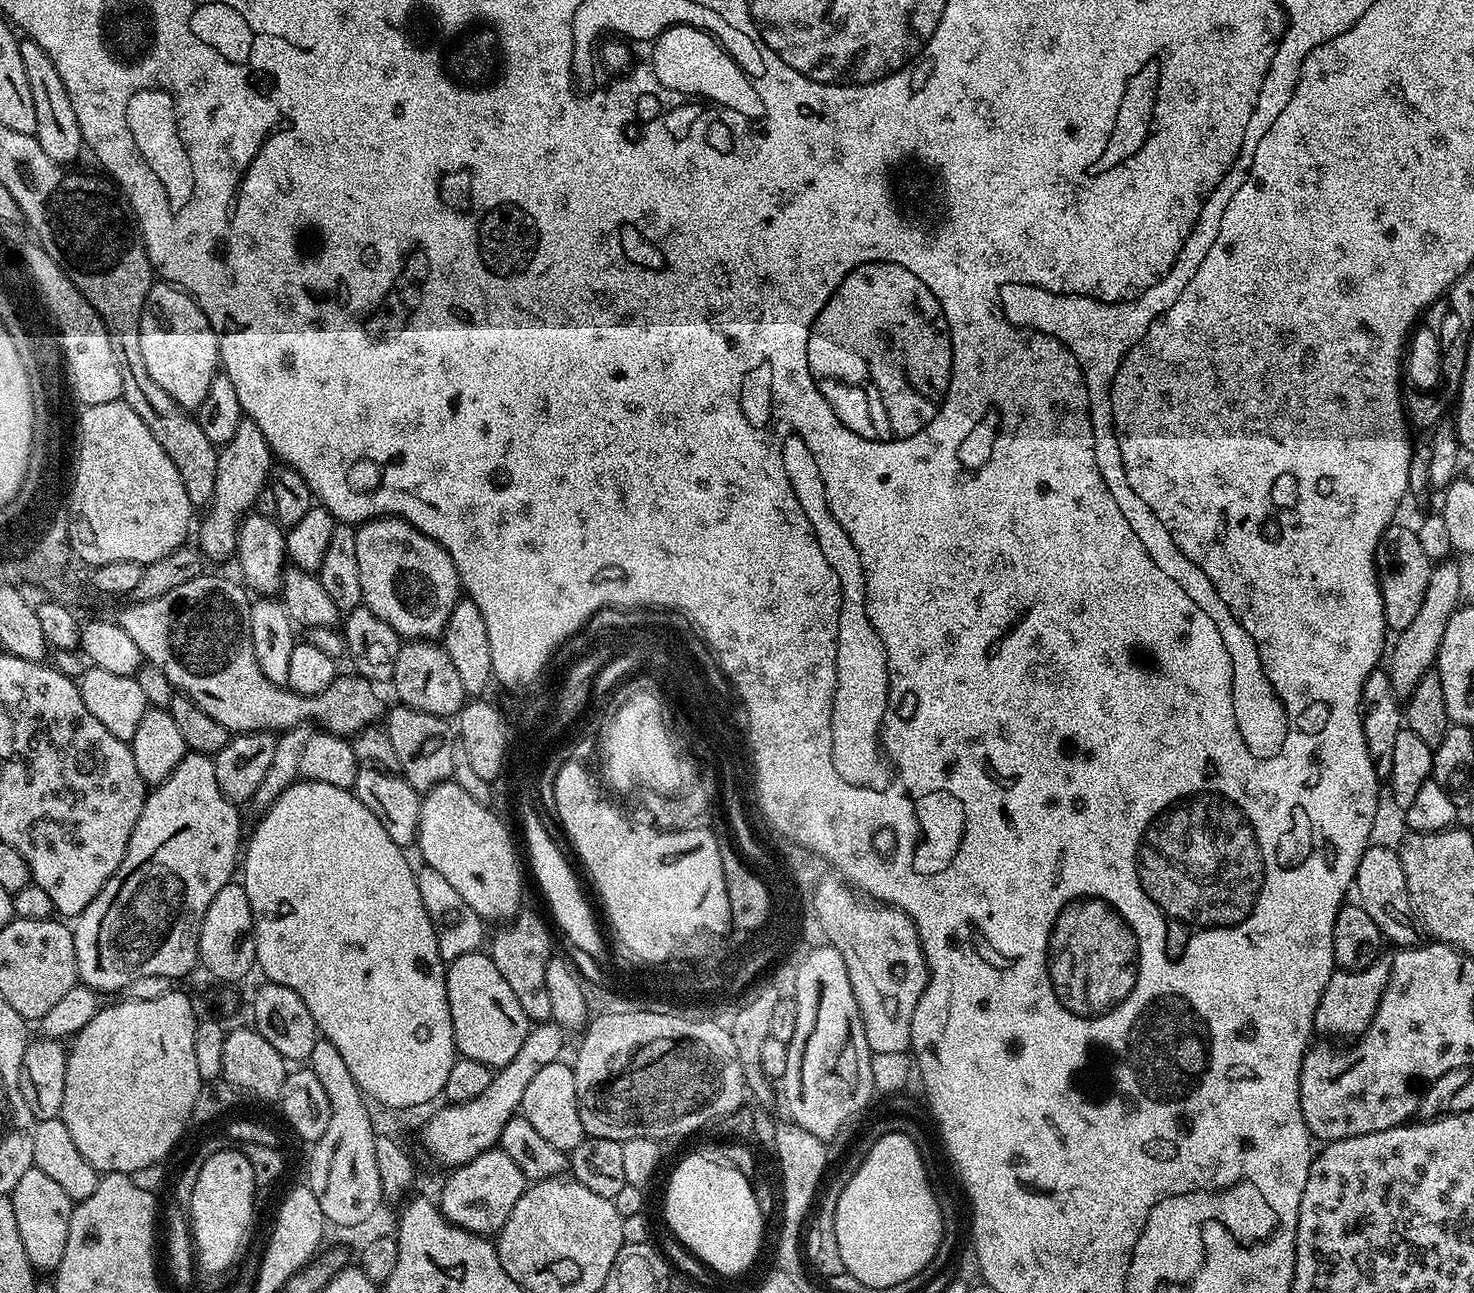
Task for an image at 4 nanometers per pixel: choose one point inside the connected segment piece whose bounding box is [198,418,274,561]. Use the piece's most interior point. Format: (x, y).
(242, 465)

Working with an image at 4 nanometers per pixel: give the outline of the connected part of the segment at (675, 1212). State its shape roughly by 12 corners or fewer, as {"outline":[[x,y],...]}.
{"outline":[[686,1157],[664,1192],[671,1235],[713,1273],[764,1240],[751,1179]]}

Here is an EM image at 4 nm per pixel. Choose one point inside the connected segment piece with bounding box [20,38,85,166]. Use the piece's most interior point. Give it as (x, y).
(57, 131)

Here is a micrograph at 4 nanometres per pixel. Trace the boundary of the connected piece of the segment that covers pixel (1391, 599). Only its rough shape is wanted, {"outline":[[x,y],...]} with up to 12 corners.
{"outline":[[1389,524],[1376,547],[1384,622],[1418,615],[1433,561],[1416,528]]}

